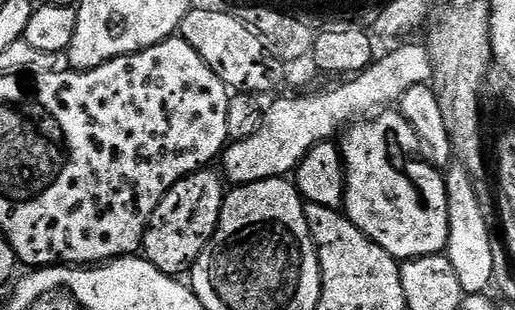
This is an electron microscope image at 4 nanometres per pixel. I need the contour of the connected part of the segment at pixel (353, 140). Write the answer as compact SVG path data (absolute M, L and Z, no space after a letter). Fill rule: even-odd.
M381 111L355 122L343 137L346 184L342 209L348 220L391 257L411 259L443 254L448 247L445 174L422 156L420 136L403 114Z

